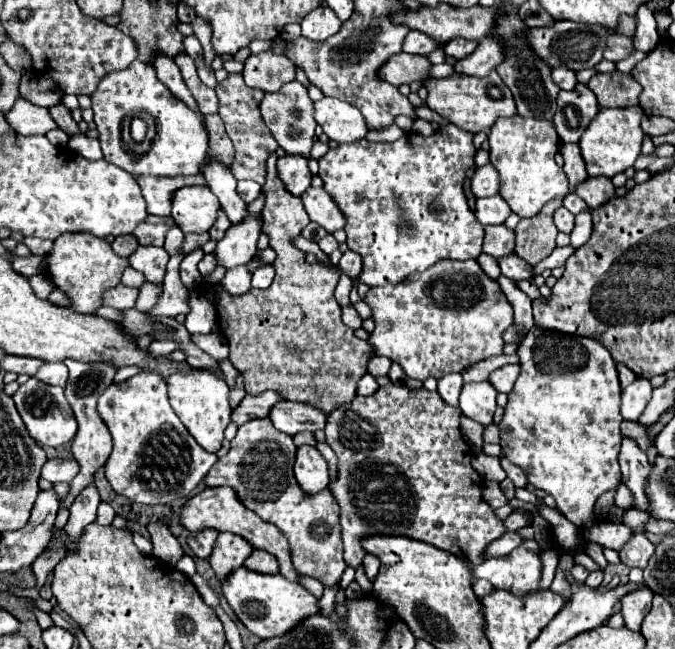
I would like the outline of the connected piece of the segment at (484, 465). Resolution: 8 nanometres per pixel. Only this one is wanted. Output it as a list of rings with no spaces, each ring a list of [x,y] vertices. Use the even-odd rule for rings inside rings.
[[[478,453],[474,459],[472,459],[472,465],[474,469],[484,477],[484,479],[490,479],[490,481],[502,481],[506,479],[506,473],[504,469],[500,467],[500,457],[490,457],[486,453]]]

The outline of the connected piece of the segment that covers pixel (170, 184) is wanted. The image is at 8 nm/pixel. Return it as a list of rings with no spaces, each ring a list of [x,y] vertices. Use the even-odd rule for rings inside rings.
[[[202,175],[176,177],[176,179],[138,177],[136,181],[142,187],[142,195],[146,197],[150,215],[170,215],[170,199],[172,199],[172,193],[178,187],[184,187],[184,185],[206,185]]]

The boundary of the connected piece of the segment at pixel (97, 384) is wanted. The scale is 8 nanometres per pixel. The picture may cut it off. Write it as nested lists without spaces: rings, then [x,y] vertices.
[[[66,359],[64,365],[70,371],[70,379],[66,383],[66,399],[70,401],[70,407],[78,421],[78,433],[72,441],[72,453],[76,457],[76,461],[80,463],[80,473],[70,483],[70,495],[62,501],[62,507],[70,507],[74,497],[92,481],[96,469],[106,463],[106,459],[112,451],[110,431],[106,429],[106,423],[102,421],[102,417],[98,417],[96,403],[98,403],[100,393],[104,393],[104,389],[114,383],[114,375],[116,375],[118,367],[114,367],[110,363],[80,363],[80,361],[70,361],[70,359]]]

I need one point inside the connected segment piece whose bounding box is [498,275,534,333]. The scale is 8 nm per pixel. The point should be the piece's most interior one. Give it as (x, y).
(522, 304)

